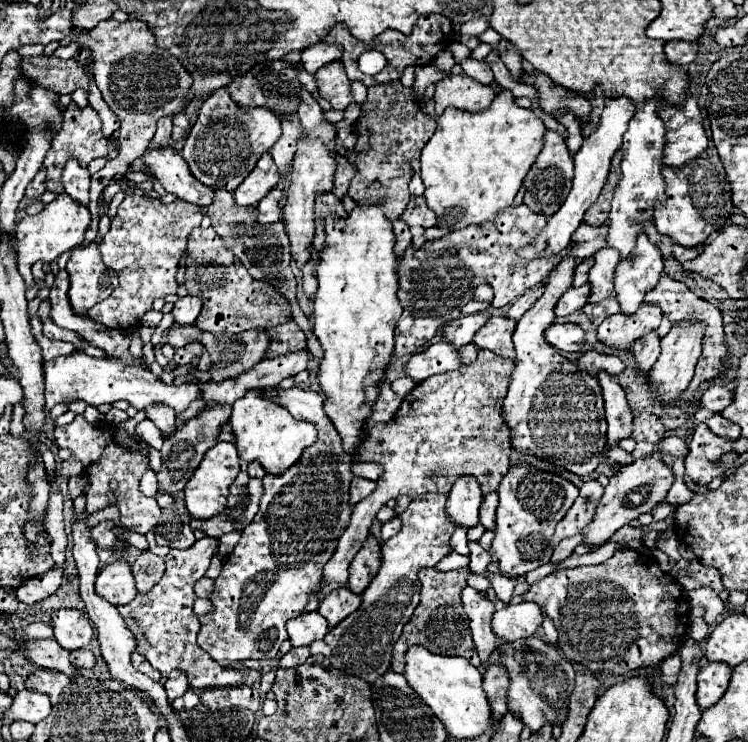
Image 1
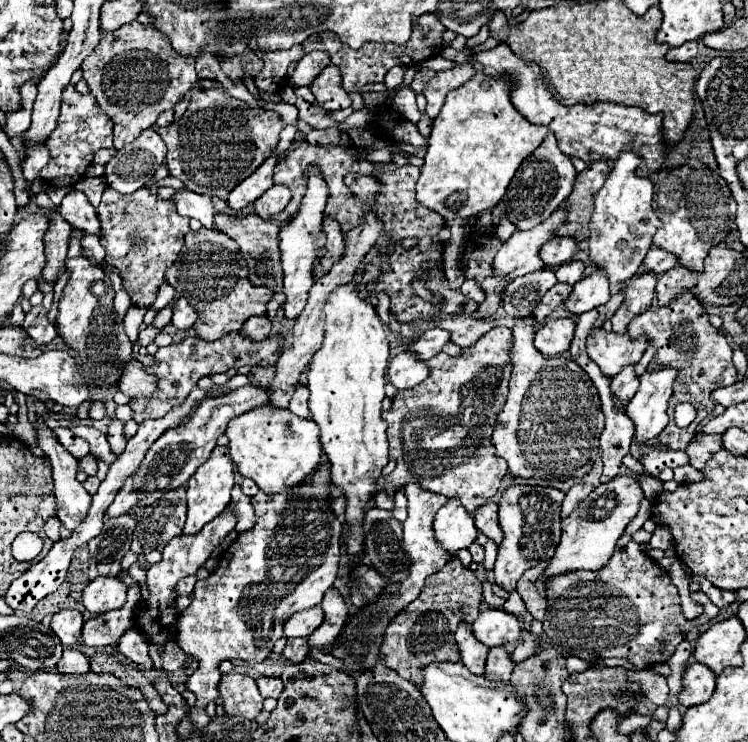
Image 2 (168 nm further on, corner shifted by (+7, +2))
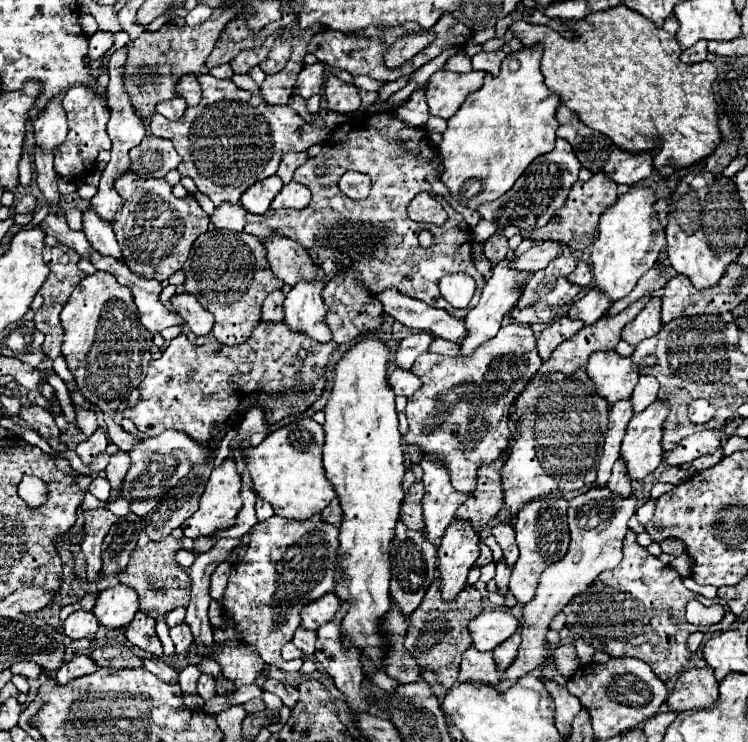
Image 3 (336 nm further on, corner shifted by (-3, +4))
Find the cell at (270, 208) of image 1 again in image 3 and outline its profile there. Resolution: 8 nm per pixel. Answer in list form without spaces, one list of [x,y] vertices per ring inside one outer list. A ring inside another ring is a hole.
[[[290,181],[288,185],[282,187],[282,191],[274,197],[272,201],[272,209],[282,209],[282,207],[290,207],[290,209],[304,209],[310,203],[310,189],[306,185],[300,185],[296,181]]]

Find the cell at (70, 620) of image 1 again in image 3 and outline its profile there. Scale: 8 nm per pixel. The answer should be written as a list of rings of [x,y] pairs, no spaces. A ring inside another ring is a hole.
[[[74,611],[64,621],[62,629],[70,639],[82,639],[82,637],[92,639],[98,631],[98,619],[94,617],[92,611]]]

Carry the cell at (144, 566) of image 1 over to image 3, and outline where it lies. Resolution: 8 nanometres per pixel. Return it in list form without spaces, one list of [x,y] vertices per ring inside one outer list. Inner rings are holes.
[[[86,638],[72,641],[72,643],[66,648],[64,659],[66,661],[70,661],[74,656],[74,653],[86,650],[93,645],[94,645],[93,640]]]

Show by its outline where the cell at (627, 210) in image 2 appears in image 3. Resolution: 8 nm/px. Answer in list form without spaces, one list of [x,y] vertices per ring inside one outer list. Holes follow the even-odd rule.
[[[634,185],[600,215],[598,241],[592,245],[590,261],[596,287],[604,291],[610,301],[626,297],[636,287],[638,279],[658,261],[658,255],[666,245],[666,231],[658,221],[654,203],[656,191],[652,187]]]

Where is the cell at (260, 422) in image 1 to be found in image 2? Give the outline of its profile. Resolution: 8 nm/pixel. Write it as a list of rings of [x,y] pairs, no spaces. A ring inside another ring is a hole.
[[[256,407],[236,419],[232,419],[228,423],[226,429],[226,437],[230,439],[230,457],[238,469],[238,473],[242,477],[252,479],[260,491],[264,491],[266,495],[276,495],[276,493],[284,493],[292,487],[298,487],[302,483],[306,483],[306,479],[320,467],[322,463],[322,447],[318,441],[318,427],[312,419],[302,419],[298,415],[294,415],[288,409],[276,411],[274,407]]]

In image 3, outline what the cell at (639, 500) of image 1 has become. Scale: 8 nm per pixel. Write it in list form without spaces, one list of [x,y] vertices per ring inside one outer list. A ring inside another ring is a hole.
[[[590,489],[570,501],[568,507],[568,525],[570,525],[570,547],[568,553],[554,565],[546,567],[534,601],[526,603],[524,607],[524,629],[522,629],[522,643],[518,649],[516,661],[500,673],[500,683],[498,689],[508,689],[514,685],[522,675],[526,675],[532,669],[538,669],[550,655],[548,645],[546,645],[546,631],[556,613],[562,611],[562,607],[574,597],[586,591],[592,581],[608,569],[614,569],[622,561],[622,541],[628,531],[628,521],[636,513],[636,503],[638,499],[634,495],[630,497],[614,497],[610,489]]]

